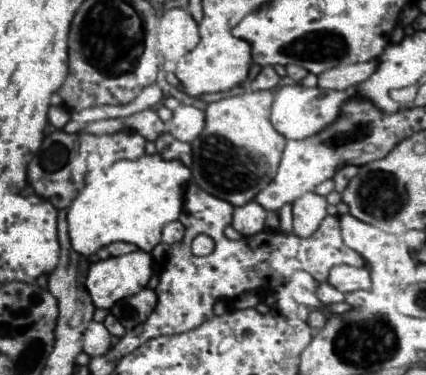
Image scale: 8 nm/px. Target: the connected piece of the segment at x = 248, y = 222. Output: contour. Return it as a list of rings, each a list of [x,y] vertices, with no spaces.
[[[250,201],[250,203],[242,205],[242,207],[234,207],[232,227],[244,237],[262,231],[264,221],[266,221],[266,209],[262,209],[256,201]]]

